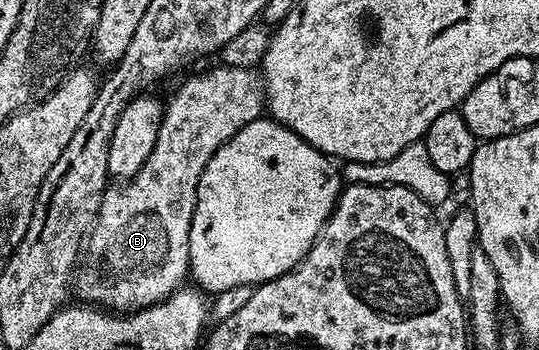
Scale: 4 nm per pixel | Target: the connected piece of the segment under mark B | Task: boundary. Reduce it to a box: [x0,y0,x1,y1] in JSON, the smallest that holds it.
[74,65,266,313]

